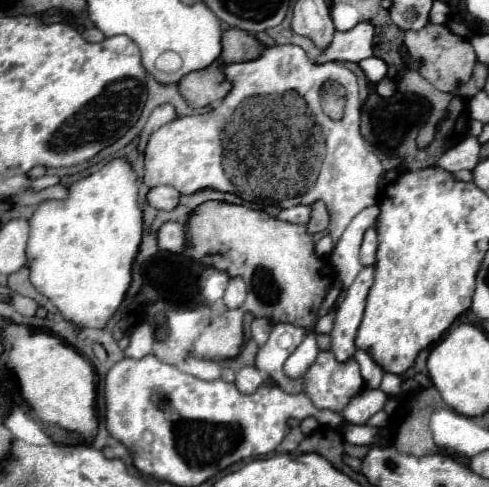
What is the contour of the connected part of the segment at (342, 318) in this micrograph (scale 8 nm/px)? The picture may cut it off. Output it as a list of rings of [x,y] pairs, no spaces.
[[[365,266],[355,282],[349,286],[345,300],[337,308],[335,326],[331,332],[331,344],[333,354],[339,362],[347,362],[355,356],[355,336],[365,312],[365,298],[369,294],[369,288],[375,278],[375,266]]]

